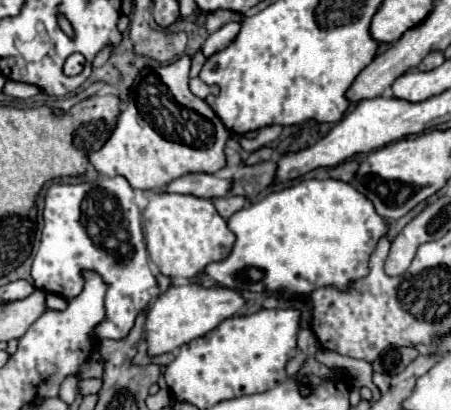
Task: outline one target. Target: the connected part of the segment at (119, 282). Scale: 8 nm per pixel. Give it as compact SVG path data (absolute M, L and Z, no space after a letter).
M99 175L97 181L93 183L79 183L79 185L67 185L67 183L53 183L47 189L45 195L45 209L43 209L43 219L45 219L45 229L41 237L41 247L35 255L33 261L33 283L37 289L43 293L57 293L65 299L71 299L81 293L83 289L83 279L81 271L83 269L93 269L97 271L103 281L109 285L109 291L105 295L105 309L107 309L107 319L97 325L95 337L97 339L121 339L129 333L133 327L135 317L151 303L151 287L157 285L151 267L149 267L149 257L143 241L143 231L141 231L141 211L137 209L133 201L133 189L127 183L125 177L103 177Z

